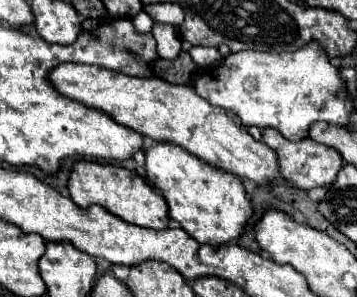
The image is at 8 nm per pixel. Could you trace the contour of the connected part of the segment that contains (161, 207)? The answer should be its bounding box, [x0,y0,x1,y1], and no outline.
[68,161,168,229]

